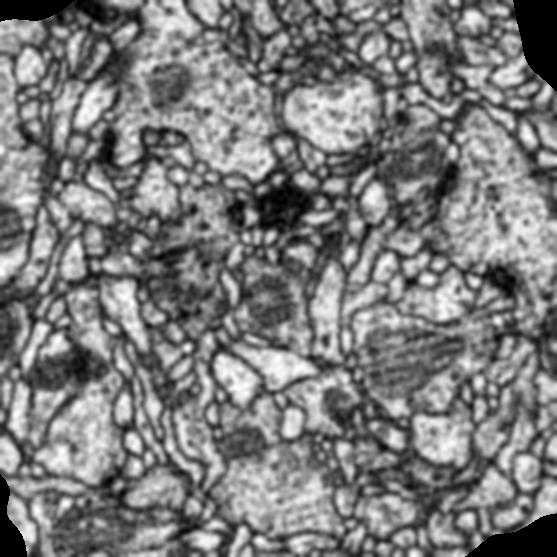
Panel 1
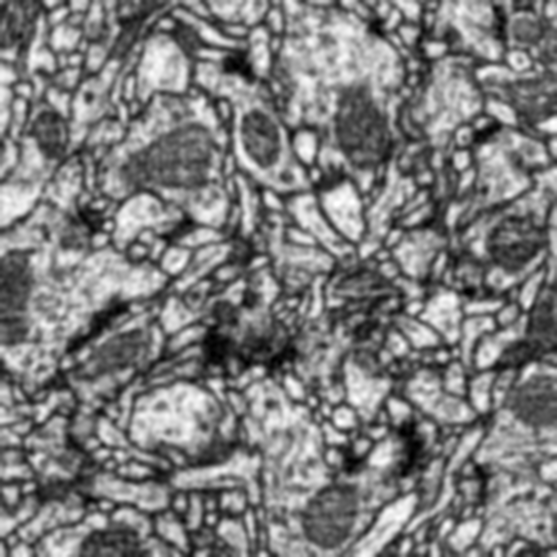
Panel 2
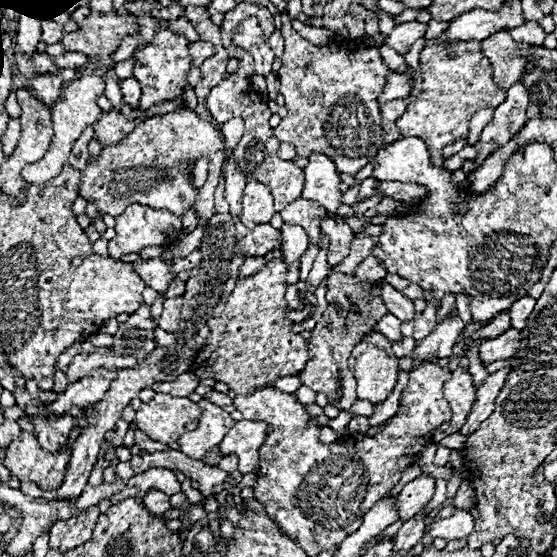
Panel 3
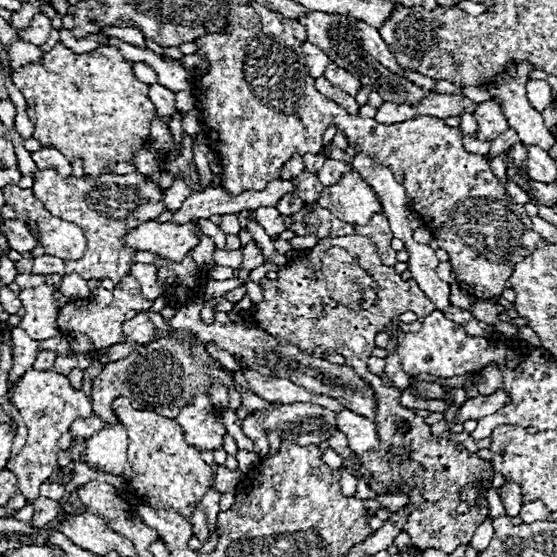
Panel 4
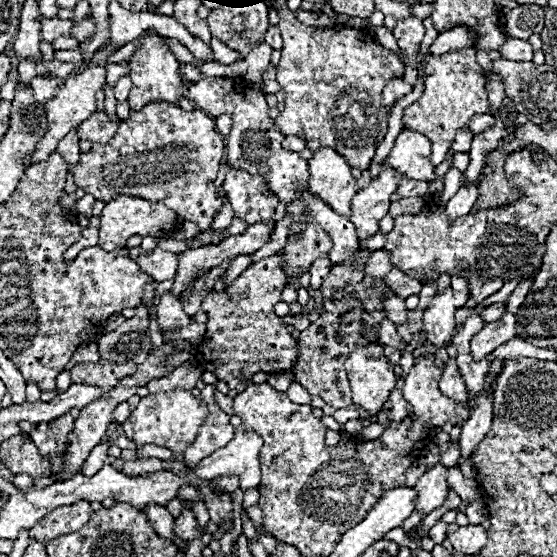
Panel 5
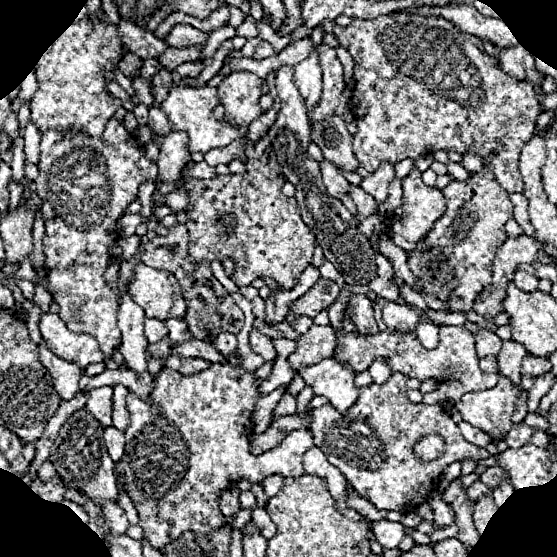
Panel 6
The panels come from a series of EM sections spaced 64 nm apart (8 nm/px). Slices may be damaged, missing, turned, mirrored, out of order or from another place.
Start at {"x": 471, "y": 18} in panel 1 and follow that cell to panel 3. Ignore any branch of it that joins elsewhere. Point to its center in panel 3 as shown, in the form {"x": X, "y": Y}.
{"x": 28, "y": 460}

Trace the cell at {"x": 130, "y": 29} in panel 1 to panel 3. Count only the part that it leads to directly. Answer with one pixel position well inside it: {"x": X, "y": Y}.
{"x": 378, "y": 556}

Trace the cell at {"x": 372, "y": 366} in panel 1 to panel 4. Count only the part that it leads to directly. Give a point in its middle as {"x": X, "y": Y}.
{"x": 162, "y": 470}

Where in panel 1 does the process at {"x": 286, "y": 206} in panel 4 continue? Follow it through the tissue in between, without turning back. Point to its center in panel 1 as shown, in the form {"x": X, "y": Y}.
{"x": 174, "y": 333}

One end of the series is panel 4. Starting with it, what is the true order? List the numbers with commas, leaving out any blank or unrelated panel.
4, 6, 3, 5, 2, 1

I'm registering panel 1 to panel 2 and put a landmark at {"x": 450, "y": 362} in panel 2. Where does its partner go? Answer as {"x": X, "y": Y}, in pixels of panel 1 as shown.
{"x": 96, "y": 246}

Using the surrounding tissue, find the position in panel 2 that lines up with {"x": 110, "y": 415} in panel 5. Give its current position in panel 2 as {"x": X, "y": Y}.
{"x": 104, "y": 415}

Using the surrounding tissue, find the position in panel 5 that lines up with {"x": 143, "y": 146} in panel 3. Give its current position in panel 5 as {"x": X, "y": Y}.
{"x": 134, "y": 138}

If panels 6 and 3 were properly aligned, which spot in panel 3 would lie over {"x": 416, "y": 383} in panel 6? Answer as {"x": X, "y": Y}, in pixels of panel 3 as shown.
{"x": 273, "y": 115}

